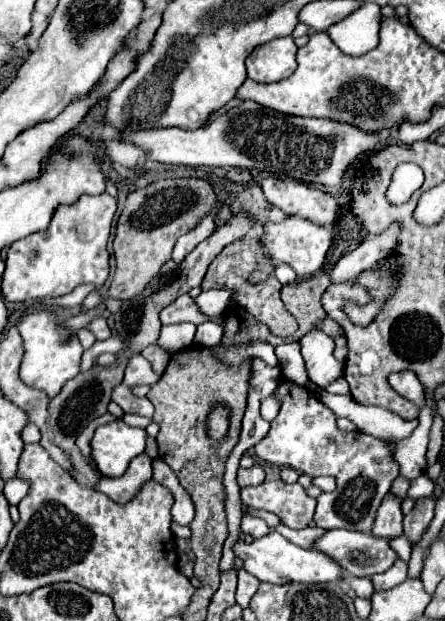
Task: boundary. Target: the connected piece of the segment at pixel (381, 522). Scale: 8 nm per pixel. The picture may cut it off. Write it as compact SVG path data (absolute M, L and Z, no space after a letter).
M386 494L386 498L382 500L380 512L376 516L376 524L372 534L378 538L390 539L394 536L402 534L402 510L400 510L400 496L394 494Z

